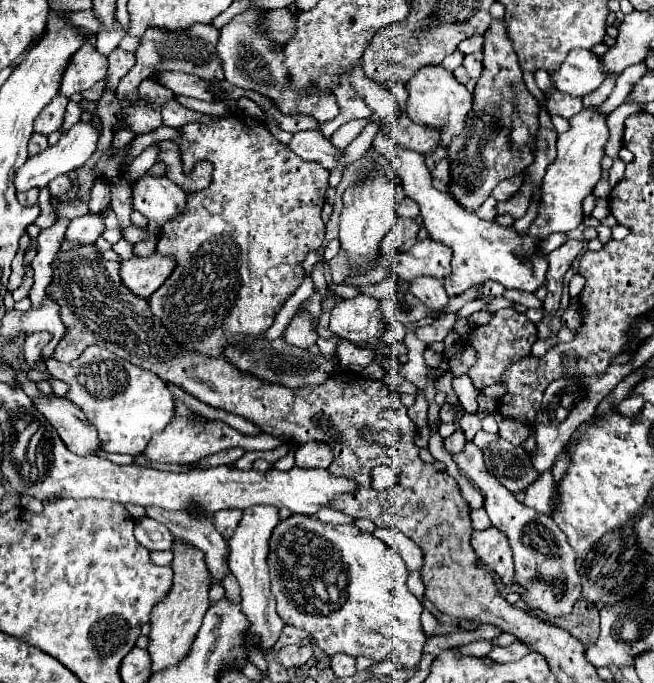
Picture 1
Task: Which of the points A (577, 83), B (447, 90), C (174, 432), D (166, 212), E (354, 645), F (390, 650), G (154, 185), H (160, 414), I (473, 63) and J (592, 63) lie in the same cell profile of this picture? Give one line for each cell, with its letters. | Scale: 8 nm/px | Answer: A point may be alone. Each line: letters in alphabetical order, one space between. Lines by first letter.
A J
B
C
D G
E F
H
I

